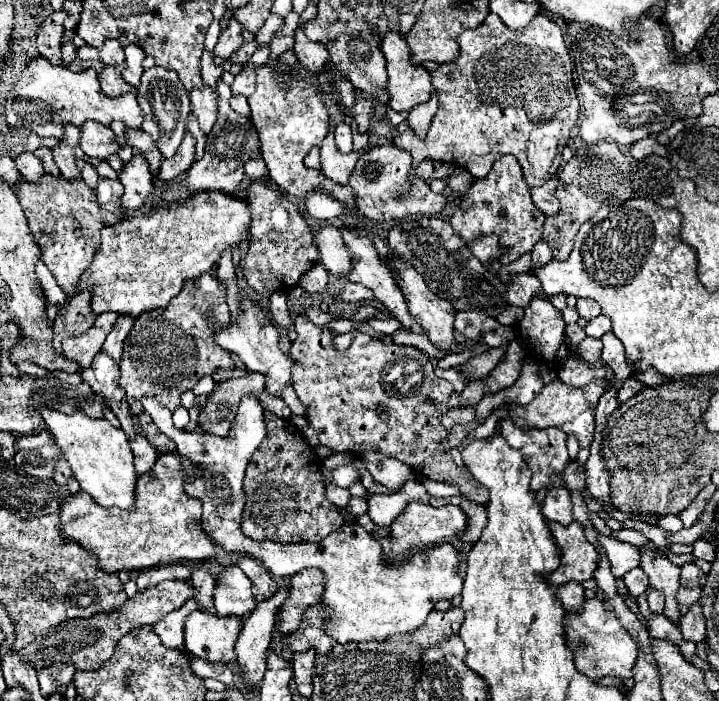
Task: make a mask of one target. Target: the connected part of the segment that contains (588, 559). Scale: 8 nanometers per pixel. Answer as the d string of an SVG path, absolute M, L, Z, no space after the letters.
M546 522L556 546L560 548L560 566L546 574L544 578L550 584L566 584L566 582L584 582L590 580L596 570L598 552L596 548L586 540L584 528L580 524L572 522L568 526L562 526L558 522Z

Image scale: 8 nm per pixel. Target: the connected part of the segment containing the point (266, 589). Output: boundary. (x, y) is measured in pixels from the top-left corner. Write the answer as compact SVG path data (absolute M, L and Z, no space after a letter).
M240 558L240 560L236 562L236 566L250 578L252 588L254 588L254 600L256 600L256 602L268 600L270 596L276 594L278 586L276 586L274 578L264 570L262 564L258 564L258 562L252 560L252 558Z

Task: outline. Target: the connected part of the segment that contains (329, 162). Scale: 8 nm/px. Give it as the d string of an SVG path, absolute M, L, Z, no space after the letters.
M329 128L326 140L324 144L320 146L322 150L322 172L326 178L330 178L332 182L340 184L340 186L346 186L348 184L348 176L352 172L352 168L356 166L356 160L360 154L364 154L366 150L362 152L348 152L348 154L342 154L336 150L336 144L334 140L335 128Z

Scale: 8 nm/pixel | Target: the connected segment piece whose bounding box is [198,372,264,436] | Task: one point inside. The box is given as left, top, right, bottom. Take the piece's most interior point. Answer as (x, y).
(220, 409)

